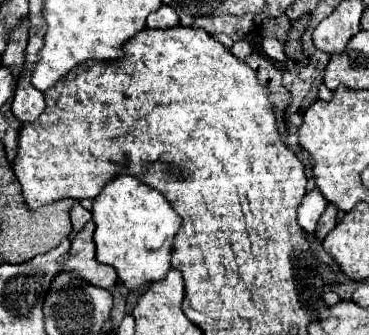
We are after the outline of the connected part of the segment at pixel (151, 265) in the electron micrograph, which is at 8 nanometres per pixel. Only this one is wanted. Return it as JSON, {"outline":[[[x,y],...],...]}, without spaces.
{"outline":[[[131,175],[117,177],[93,199],[93,221],[97,225],[93,235],[97,261],[111,265],[129,291],[143,291],[151,283],[165,279],[171,269],[171,245],[181,217],[157,189]]]}

